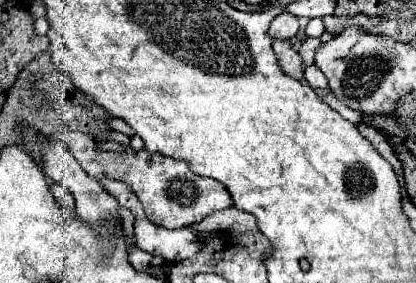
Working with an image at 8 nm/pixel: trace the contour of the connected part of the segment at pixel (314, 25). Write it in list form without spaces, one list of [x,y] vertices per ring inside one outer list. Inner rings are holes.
[[[313,17],[305,29],[307,37],[321,37],[325,33],[325,25],[323,25],[323,19],[321,17]]]

